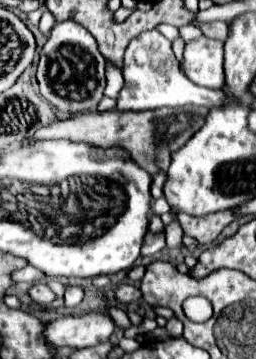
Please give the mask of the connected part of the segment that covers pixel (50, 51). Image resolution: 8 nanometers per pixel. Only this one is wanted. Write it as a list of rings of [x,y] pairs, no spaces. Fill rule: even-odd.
[[[73,20],[57,22],[39,52],[37,82],[41,96],[61,112],[97,110],[105,90],[105,58],[97,50],[95,38]]]

